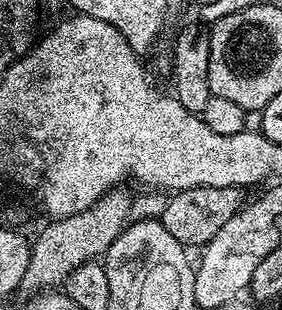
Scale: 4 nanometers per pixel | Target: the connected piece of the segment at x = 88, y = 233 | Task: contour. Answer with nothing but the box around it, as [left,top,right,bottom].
[20,186,133,294]

